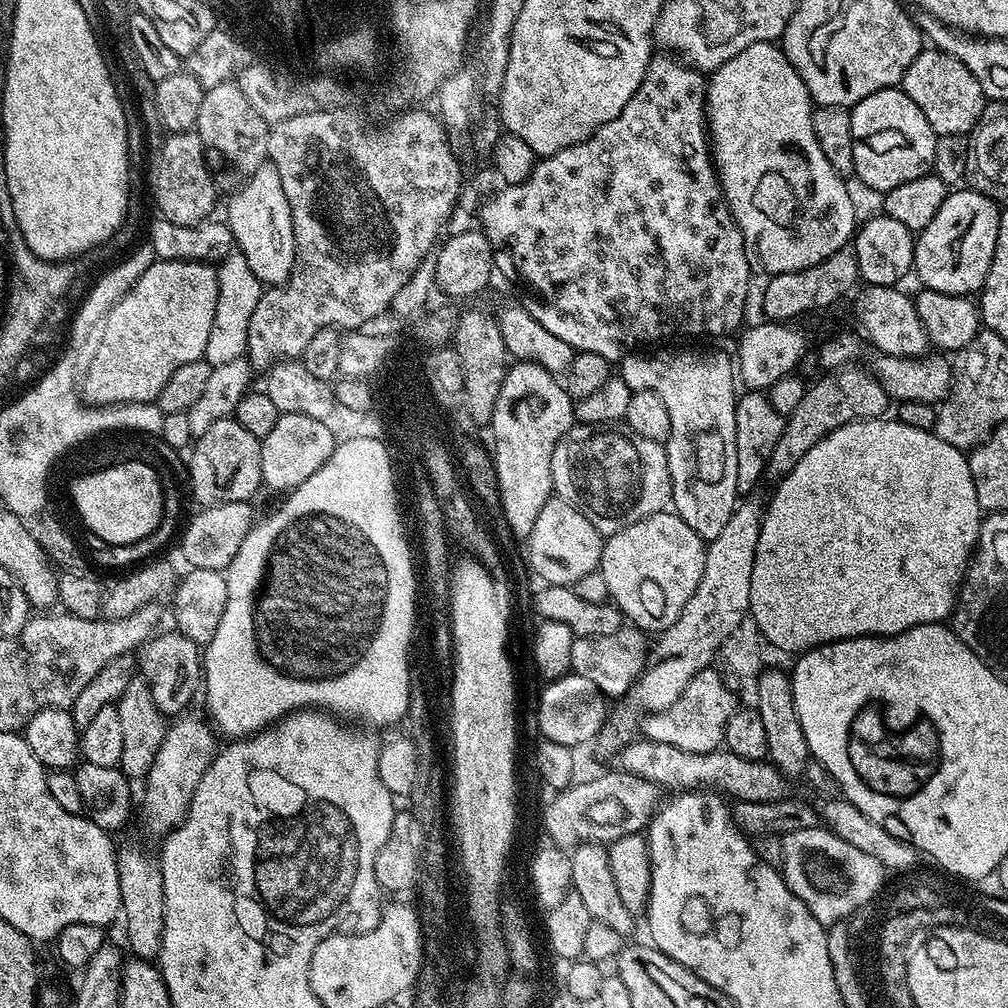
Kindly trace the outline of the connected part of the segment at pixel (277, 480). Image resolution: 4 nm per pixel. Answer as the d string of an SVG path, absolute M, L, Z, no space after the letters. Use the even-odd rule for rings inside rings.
M281 412L274 430L260 441L262 458L262 484L265 489L273 488L279 494L287 494L302 486L310 474L314 474L332 456L338 443L338 436L328 429L329 425L318 418L308 418L306 414Z

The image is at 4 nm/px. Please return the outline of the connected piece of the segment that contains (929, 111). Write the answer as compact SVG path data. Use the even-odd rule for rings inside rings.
M933 48L921 49L918 58L907 68L900 86L925 115L937 137L971 133L986 103L984 92L972 72L953 55Z

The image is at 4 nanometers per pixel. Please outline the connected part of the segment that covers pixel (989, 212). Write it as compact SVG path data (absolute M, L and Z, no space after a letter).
M967 186L949 191L946 202L942 202L938 214L934 214L930 226L926 226L915 237L916 249L912 267L914 276L921 280L921 285L935 292L955 296L972 296L979 293L986 282L986 274L990 274L990 262L994 258L994 250L998 242L1000 209L1001 205L997 201L991 200L989 196L973 192Z

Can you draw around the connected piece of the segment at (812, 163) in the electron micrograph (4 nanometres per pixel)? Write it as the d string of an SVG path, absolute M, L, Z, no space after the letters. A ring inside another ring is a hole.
M775 43L751 44L746 46L734 58L730 58L719 68L718 77L720 77L720 156L718 152L718 179L720 188L724 192L724 200L728 203L730 214L742 236L744 243L744 253L747 254L749 261L756 264L768 276L777 276L780 272L793 272L802 270L806 266L814 266L830 254L837 252L839 248L845 247L853 237L854 231L858 226L856 220L856 208L852 205L852 196L848 193L848 188L844 185L845 177L826 162L826 154L822 154L822 146L818 146L818 138L814 138L814 126L812 125L812 95L806 90L798 70L789 62L788 55L783 47Z

